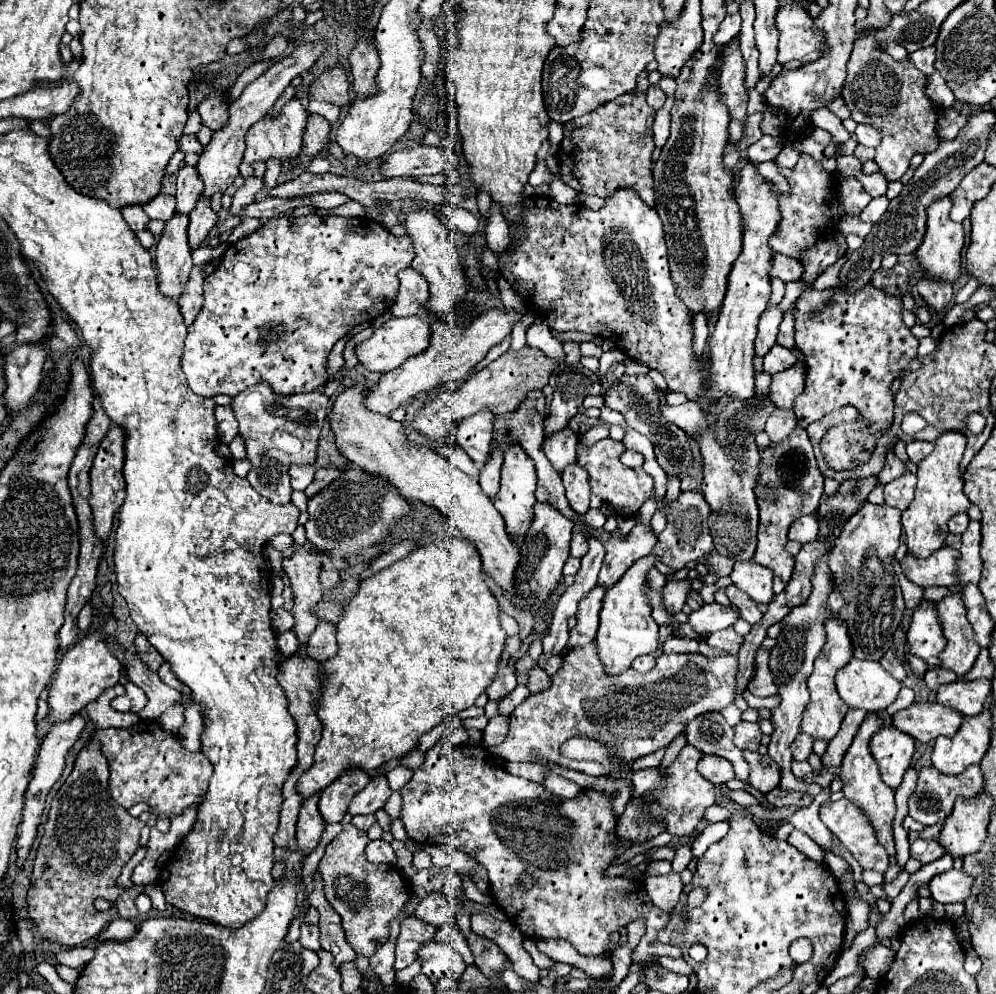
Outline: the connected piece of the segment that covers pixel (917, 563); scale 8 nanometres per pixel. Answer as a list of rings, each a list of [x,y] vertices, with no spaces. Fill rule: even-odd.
[[[942,546],[942,550],[936,550],[936,554],[930,554],[930,558],[914,558],[912,554],[906,554],[900,560],[900,564],[906,578],[922,588],[928,586],[952,588],[958,584],[956,576],[958,556],[960,556],[958,550]]]

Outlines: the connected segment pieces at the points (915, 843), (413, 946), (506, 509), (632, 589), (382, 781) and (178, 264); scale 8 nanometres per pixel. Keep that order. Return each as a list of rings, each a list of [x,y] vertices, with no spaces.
[[[928,826],[922,832],[910,832],[908,842],[910,842],[910,856],[920,860],[922,864],[934,862],[944,856],[944,848],[938,842],[940,826]]]
[[[414,916],[406,918],[400,926],[400,936],[395,942],[394,970],[398,971],[410,966],[418,958],[418,948],[424,942],[432,940],[434,934],[436,934],[436,928],[426,926]]]
[[[510,444],[504,452],[504,464],[502,464],[502,480],[500,480],[500,490],[496,494],[494,506],[498,508],[498,512],[502,514],[502,518],[506,520],[506,532],[514,538],[518,538],[518,542],[524,540],[526,530],[530,528],[532,520],[534,520],[534,490],[536,490],[536,474],[534,474],[534,462],[530,460],[530,456],[524,454],[522,446],[518,444]]]
[[[648,554],[634,562],[626,574],[618,580],[618,584],[610,586],[604,596],[604,604],[600,610],[600,628],[596,636],[596,646],[598,646],[598,656],[602,660],[602,666],[608,670],[606,674],[616,676],[622,674],[630,668],[632,660],[642,656],[642,654],[652,654],[660,642],[658,642],[658,624],[650,616],[650,606],[648,598],[644,592],[646,586],[646,574],[654,564],[658,562],[656,556]]]
[[[374,776],[370,780],[370,784],[356,794],[356,798],[350,802],[348,806],[348,814],[356,816],[356,814],[374,814],[376,810],[380,810],[386,800],[390,798],[392,790],[386,782],[386,776]]]
[[[176,214],[166,222],[166,228],[156,246],[156,270],[158,270],[158,286],[166,298],[178,302],[182,294],[182,286],[186,286],[186,278],[190,278],[192,256],[186,238],[188,216]]]

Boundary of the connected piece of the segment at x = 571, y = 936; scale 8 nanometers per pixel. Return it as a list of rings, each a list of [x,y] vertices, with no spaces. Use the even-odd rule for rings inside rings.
[[[440,736],[440,740],[426,752],[426,762],[414,770],[414,776],[400,790],[400,794],[400,820],[404,822],[408,838],[418,844],[448,844],[460,848],[468,856],[476,858],[478,864],[486,866],[492,898],[526,938],[562,938],[568,940],[582,956],[600,956],[610,944],[610,932],[620,930],[636,918],[646,918],[646,934],[634,950],[634,964],[642,964],[658,956],[682,958],[680,948],[658,942],[658,930],[666,926],[670,916],[660,908],[654,908],[644,884],[640,880],[606,876],[610,862],[624,852],[624,848],[616,848],[616,818],[612,812],[612,802],[610,798],[606,800],[606,794],[588,790],[570,800],[558,798],[544,790],[538,782],[510,776],[480,744],[462,744],[458,748],[452,746],[450,752],[450,742],[446,736]],[[520,872],[530,872],[536,878],[536,884],[530,890],[516,888]]]

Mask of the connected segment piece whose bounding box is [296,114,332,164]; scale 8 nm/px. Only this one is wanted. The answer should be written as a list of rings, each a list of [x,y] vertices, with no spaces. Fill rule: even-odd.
[[[310,116],[308,124],[306,124],[306,132],[304,132],[304,148],[302,148],[302,156],[296,160],[298,164],[306,164],[308,160],[312,160],[322,148],[326,148],[326,144],[330,142],[330,124],[326,118],[322,116]]]

